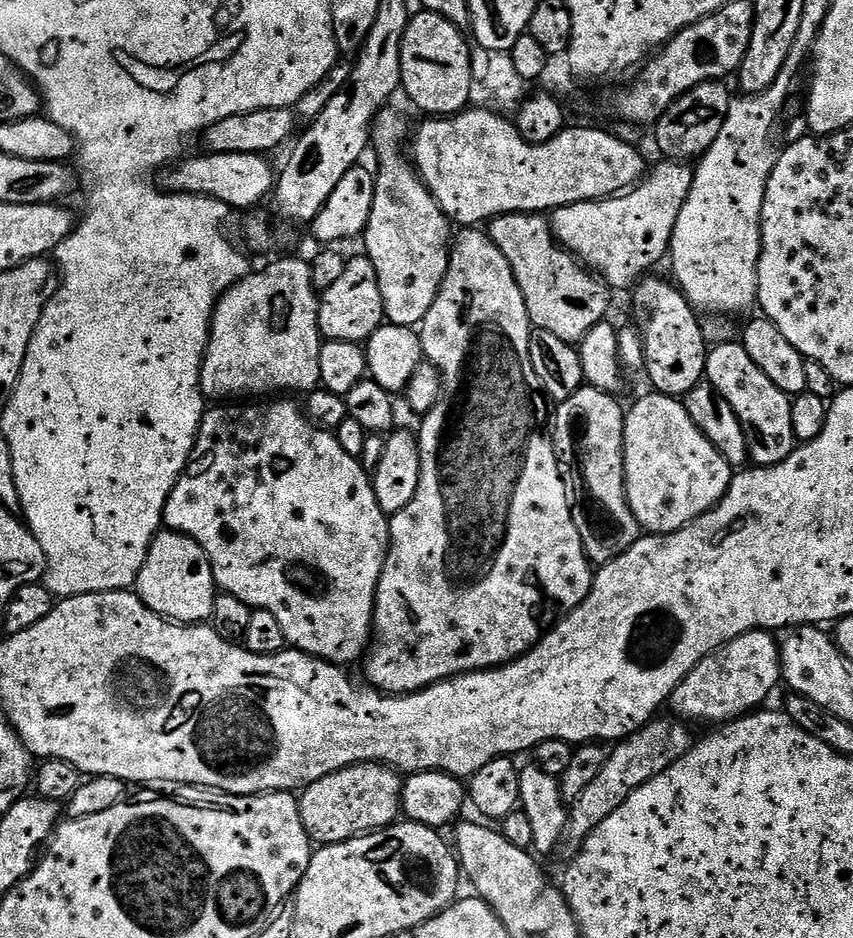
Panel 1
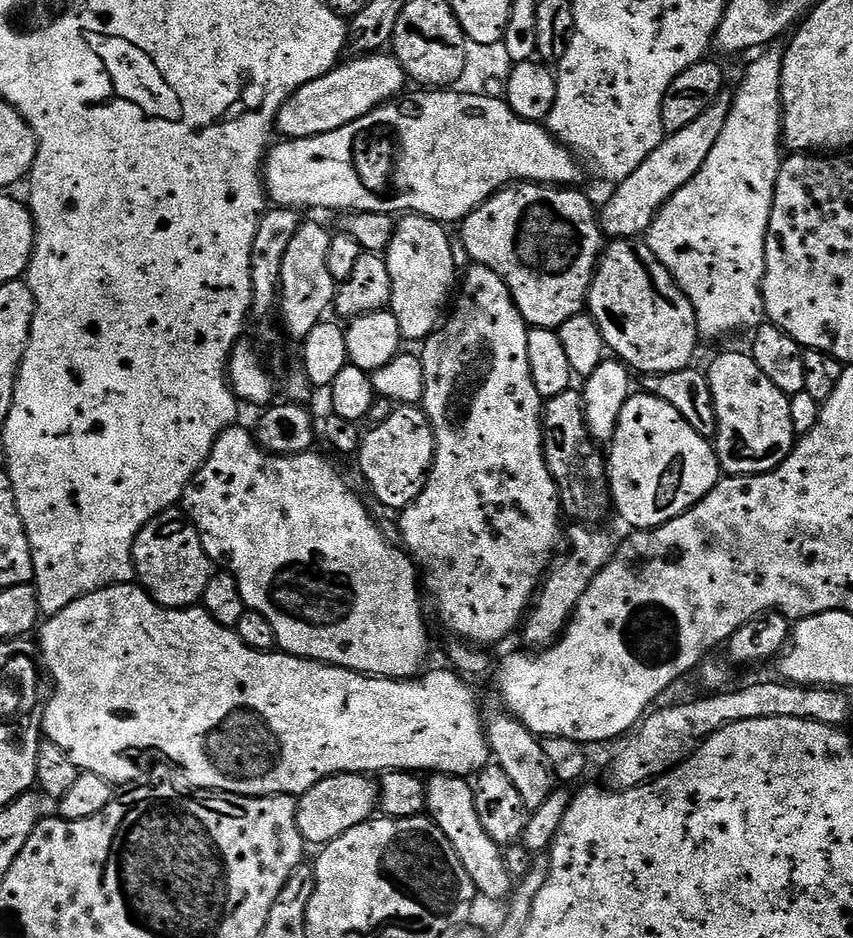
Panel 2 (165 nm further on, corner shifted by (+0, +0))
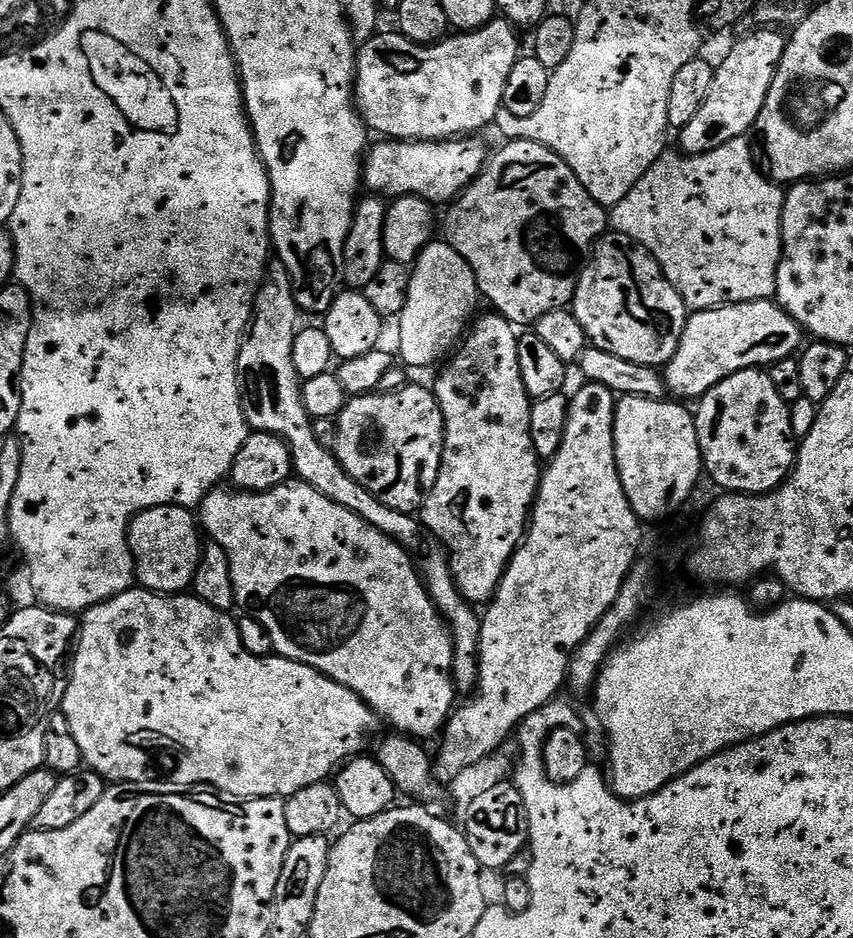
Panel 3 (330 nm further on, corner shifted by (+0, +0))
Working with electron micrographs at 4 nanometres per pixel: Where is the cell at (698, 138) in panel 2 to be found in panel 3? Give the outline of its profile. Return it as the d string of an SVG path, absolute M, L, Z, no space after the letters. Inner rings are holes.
M771 27L752 30L748 36L737 39L736 45L725 54L724 61L715 65L714 82L710 85L710 94L706 98L706 102L702 102L698 115L690 122L686 122L684 128L679 129L680 145L678 148L683 155L697 156L706 154L710 150L718 150L718 146L726 146L726 142L734 142L747 137L755 129L756 119L758 114L762 114L766 94L774 82L776 68L780 65L780 59L784 53L786 40L779 34L781 34L779 31L773 30Z

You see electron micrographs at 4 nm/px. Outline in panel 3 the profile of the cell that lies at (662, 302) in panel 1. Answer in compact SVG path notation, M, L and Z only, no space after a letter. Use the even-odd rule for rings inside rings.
M609 230L596 241L592 249L592 259L584 268L576 287L576 297L571 302L571 311L576 313L578 322L582 322L582 330L586 330L589 341L595 347L606 350L610 354L618 354L618 358L626 358L626 362L663 366L678 350L678 342L682 342L682 330L686 326L690 309L683 298L674 290L658 262L634 238L626 234Z

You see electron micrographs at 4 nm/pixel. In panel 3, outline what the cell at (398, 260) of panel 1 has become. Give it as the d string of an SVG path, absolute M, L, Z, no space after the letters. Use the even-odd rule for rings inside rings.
M431 242L425 245L415 263L411 265L410 271L412 277L406 306L399 314L398 323L400 323L400 356L405 360L403 363L414 370L428 368L431 364L439 365L461 343L470 321L477 315L476 300L479 301L481 295L480 287L476 285L474 278L474 270L470 270L466 258L462 258L462 254L458 254L458 250L454 250L446 242L440 244Z

